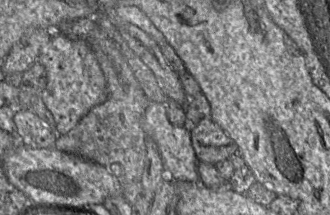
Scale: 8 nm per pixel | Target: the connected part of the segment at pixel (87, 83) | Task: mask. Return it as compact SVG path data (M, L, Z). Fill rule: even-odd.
M53 33L51 41L42 49L38 62L47 72L48 83L41 97L53 115L57 135L70 132L92 108L107 100L105 75L93 50L85 41Z

